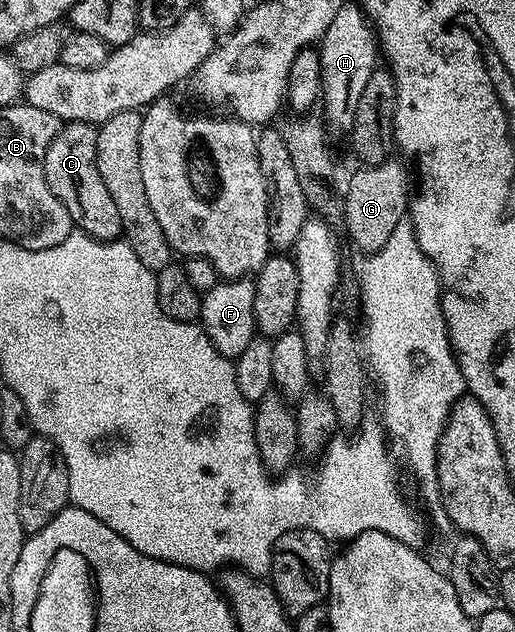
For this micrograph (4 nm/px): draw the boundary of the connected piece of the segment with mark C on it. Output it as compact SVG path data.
M80 120L64 123L53 138L44 160L45 182L72 216L74 227L95 240L118 240L122 237L121 214L101 182L97 170L97 128Z

